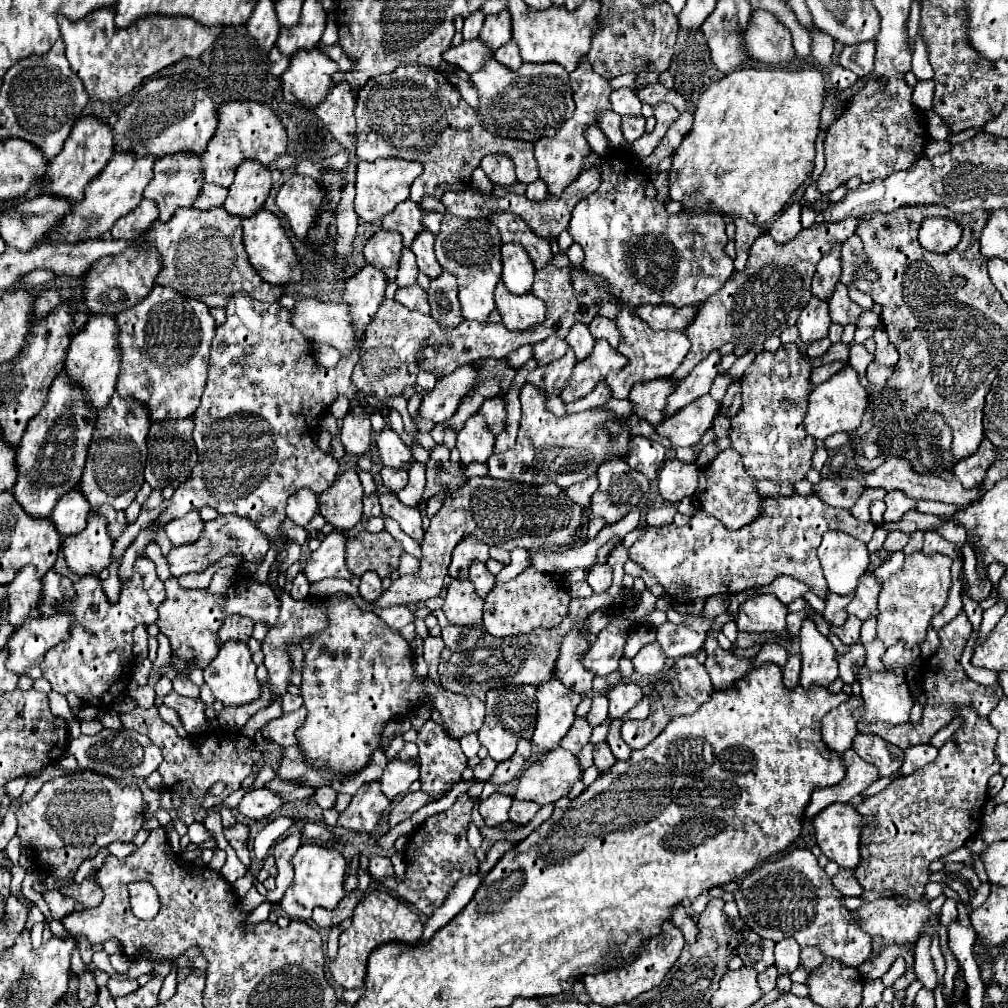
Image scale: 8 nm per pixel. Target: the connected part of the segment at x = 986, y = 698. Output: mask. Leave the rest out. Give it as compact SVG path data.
M959 612L951 622L947 622L941 630L939 630L939 640L941 646L937 650L935 656L931 656L927 660L927 668L923 668L923 688L927 694L927 706L923 708L923 718L919 724L901 724L901 726L889 726L885 722L875 724L875 726L865 726L859 724L859 732L871 732L871 734L881 734L881 738L885 738L887 742L893 742L901 748L909 748L909 746L917 746L917 744L927 744L931 740L931 736L935 732L939 732L941 728L945 728L953 718L959 716L959 706L973 706L977 714L981 716L989 716L991 710L997 706L997 702L1003 698L1001 688L999 686L983 686L973 682L963 666L959 664L959 658L965 650L965 644L969 640L973 632L973 626L969 624L969 618L965 612Z

